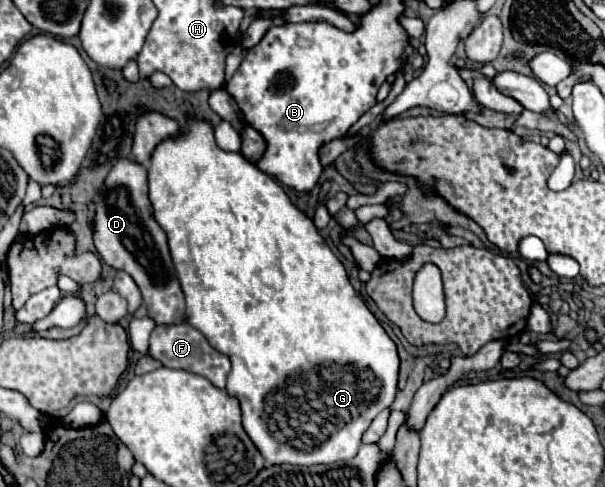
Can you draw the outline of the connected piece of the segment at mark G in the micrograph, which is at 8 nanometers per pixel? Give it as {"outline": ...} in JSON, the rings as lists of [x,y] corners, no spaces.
{"outline":[[[190,121],[188,131],[182,131],[178,137],[162,141],[156,147],[150,159],[148,185],[150,185],[150,201],[154,207],[154,217],[168,235],[172,261],[186,297],[186,321],[194,329],[204,333],[204,337],[216,351],[224,353],[230,359],[232,369],[228,375],[226,391],[228,395],[240,401],[244,431],[248,433],[252,443],[260,449],[266,463],[268,465],[282,465],[282,463],[322,465],[322,463],[352,459],[358,453],[362,435],[372,423],[372,417],[376,417],[376,413],[380,413],[382,409],[388,409],[396,397],[400,359],[398,359],[394,341],[388,337],[384,327],[378,323],[378,319],[370,313],[366,303],[354,291],[354,287],[348,281],[344,265],[326,245],[326,241],[318,235],[318,229],[314,227],[314,223],[298,207],[290,203],[288,195],[270,175],[260,171],[256,165],[248,163],[240,153],[222,151],[214,141],[212,125],[206,121]]]}

